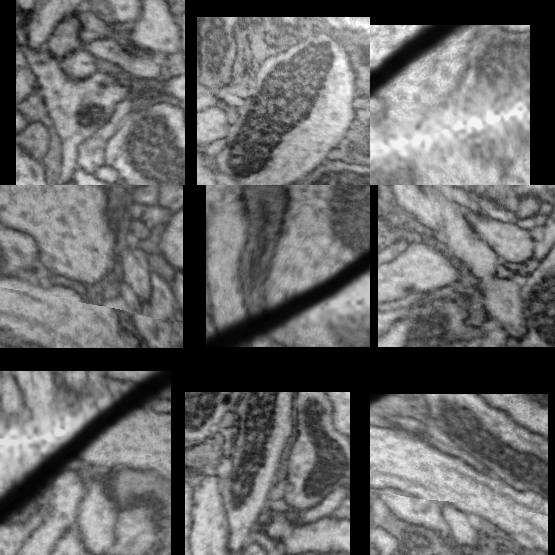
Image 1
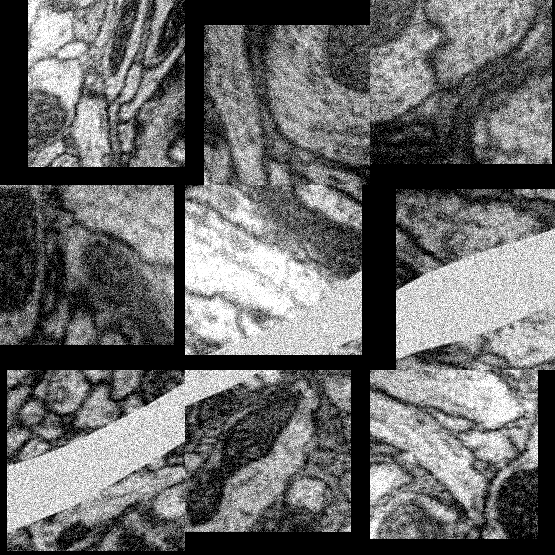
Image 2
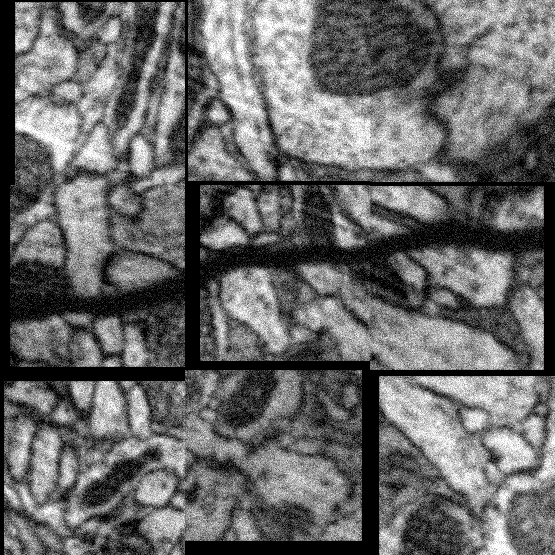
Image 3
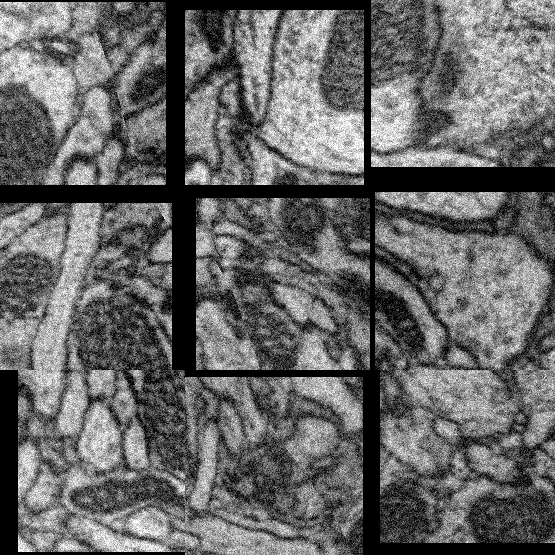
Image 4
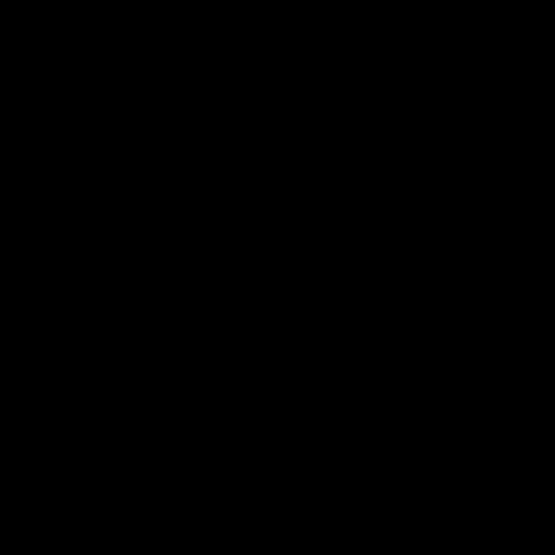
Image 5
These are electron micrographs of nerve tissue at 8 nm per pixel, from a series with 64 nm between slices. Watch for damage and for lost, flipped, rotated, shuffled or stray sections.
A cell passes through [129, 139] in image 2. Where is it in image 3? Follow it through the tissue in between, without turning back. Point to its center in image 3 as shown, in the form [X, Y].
[126, 205]

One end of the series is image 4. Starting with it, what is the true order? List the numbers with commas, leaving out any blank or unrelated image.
4, 3, 2, 1

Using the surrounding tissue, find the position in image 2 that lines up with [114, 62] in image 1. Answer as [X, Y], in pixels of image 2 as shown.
[63, 438]

